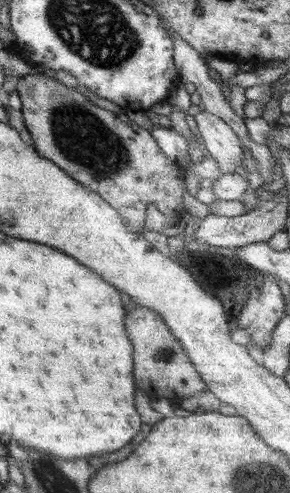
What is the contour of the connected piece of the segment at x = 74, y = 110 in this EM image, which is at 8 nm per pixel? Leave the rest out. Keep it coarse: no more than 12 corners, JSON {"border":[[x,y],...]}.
{"border":[[19,78],[37,153],[144,231],[184,168],[75,88]]}

